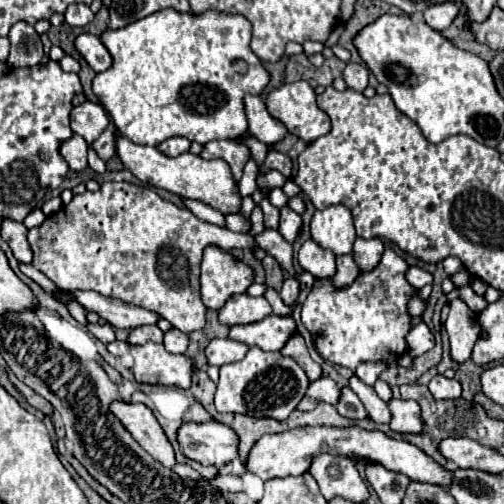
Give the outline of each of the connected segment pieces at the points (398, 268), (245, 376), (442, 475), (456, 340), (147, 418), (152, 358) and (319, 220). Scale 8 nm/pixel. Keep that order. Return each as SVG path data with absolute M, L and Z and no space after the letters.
M385 250L379 266L371 272L361 272L347 288L337 290L331 278L315 280L313 290L303 302L301 320L313 336L325 332L325 338L313 338L313 342L327 362L355 370L365 360L391 364L407 352L405 336L411 330L407 302L415 294L415 288L405 280L407 268L409 266L401 256L393 250Z
M249 348L243 360L221 366L215 408L219 412L239 412L257 418L267 416L275 420L285 420L305 396L307 386L309 386L307 374L295 360L285 358L281 352Z
M303 426L303 428L293 428L281 434L265 434L253 448L247 460L247 470L257 474L263 480L271 478L285 478L285 476L299 476L305 474L311 466L311 460L317 454L333 454L333 456L345 456L351 460L363 460L363 462L377 462L385 466L391 472L405 474L407 478L415 482L427 482L427 484L437 484L443 488L449 488L449 482L453 480L453 470L439 466L431 456L427 456L423 450L417 446L405 442L405 440L395 440L389 438L385 432L379 430L363 430L359 426L349 426L349 428L335 428L335 426Z
M453 300L447 318L447 334L451 344L451 358L455 364L469 360L479 332L481 330L475 312L471 312L463 300Z
M113 402L111 410L121 420L121 424L131 432L131 436L141 444L141 448L147 450L155 460L171 468L182 480L195 481L199 478L199 474L192 467L175 462L171 442L167 440L157 418L145 404Z
M147 342L133 348L133 374L137 382L165 384L177 388L191 386L193 360L185 354L169 354L163 344Z
M341 204L317 210L311 220L311 238L321 248L331 250L335 256L351 254L357 238L351 212Z

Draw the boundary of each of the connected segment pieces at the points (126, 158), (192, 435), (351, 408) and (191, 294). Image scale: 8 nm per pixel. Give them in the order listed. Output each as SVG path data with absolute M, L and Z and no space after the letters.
M117 138L117 156L121 158L123 166L127 170L131 170L143 184L163 188L167 192L181 196L181 198L199 200L199 202L219 210L221 214L231 214L231 212L241 210L239 184L233 178L229 164L225 160L205 160L205 158L191 154L191 152L185 152L185 154L171 158L171 156L161 154L153 146L141 146L141 144L135 144L127 138Z
M187 422L177 434L181 452L201 464L229 464L239 458L239 436L221 422Z
M343 388L341 392L343 394L341 394L341 400L337 404L337 412L345 418L351 418L351 420L365 418L367 410L361 406L361 400L357 398L357 394L353 394L353 390L349 390L349 388Z
M105 182L97 192L75 196L71 204L49 216L43 226L29 230L33 266L63 290L95 290L107 298L119 298L161 314L177 330L189 334L205 326L205 304L199 294L199 264L205 246L217 244L223 250L245 250L253 246L251 234L237 234L199 220L191 210L163 200L147 186L131 182Z

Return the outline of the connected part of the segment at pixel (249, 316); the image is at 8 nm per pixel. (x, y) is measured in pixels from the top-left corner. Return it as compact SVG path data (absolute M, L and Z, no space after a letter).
M249 294L231 296L219 310L219 322L227 326L261 322L271 314L271 306L265 298L253 298Z

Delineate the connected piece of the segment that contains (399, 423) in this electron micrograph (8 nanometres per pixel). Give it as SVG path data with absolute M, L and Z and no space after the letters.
M391 400L391 430L401 434L419 434L423 432L423 420L421 420L421 408L413 400Z

